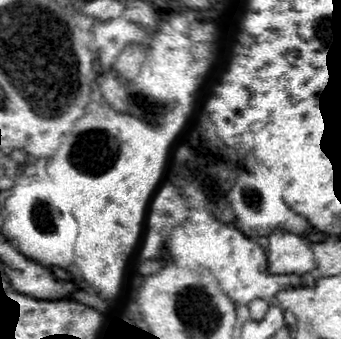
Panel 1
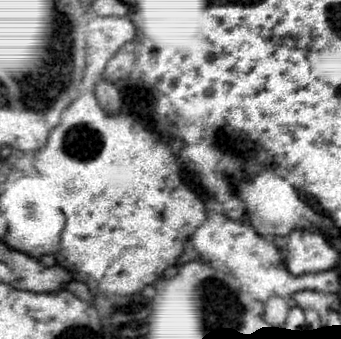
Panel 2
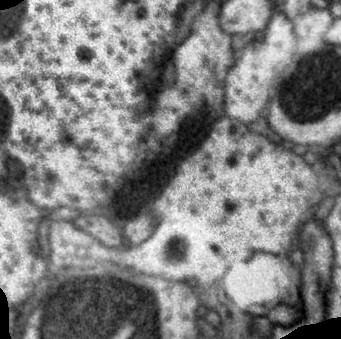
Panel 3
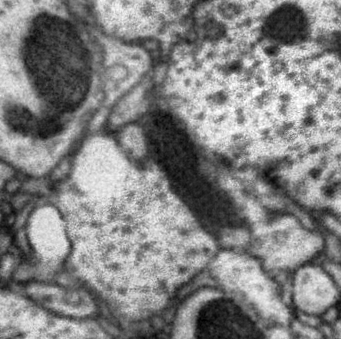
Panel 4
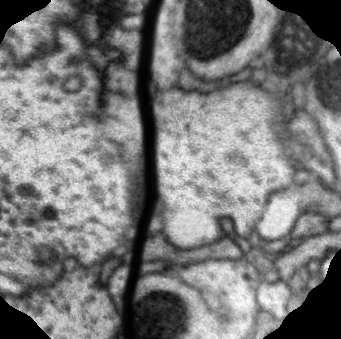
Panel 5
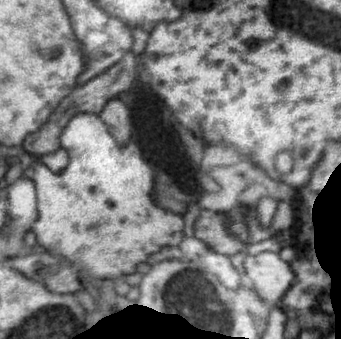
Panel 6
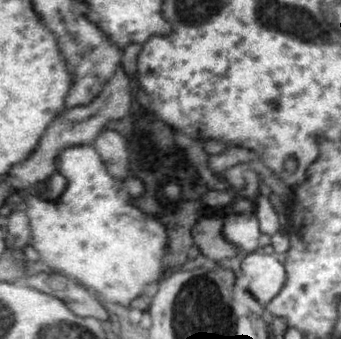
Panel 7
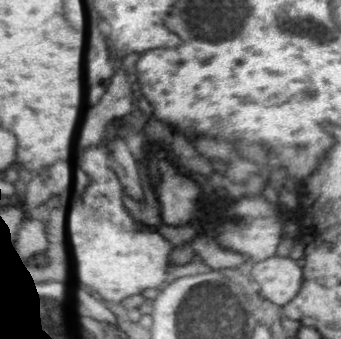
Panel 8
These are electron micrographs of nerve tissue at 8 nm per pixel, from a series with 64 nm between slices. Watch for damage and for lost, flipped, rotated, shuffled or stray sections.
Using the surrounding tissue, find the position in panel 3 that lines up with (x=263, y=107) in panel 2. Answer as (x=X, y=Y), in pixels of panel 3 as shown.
(x=110, y=76)

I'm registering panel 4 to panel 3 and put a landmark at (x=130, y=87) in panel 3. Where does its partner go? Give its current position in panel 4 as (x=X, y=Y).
(x=267, y=155)

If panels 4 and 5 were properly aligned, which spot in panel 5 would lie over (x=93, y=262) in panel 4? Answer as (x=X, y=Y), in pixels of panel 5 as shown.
(x=259, y=166)

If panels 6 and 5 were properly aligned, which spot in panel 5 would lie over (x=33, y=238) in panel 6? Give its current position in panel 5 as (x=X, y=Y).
(x=294, y=180)

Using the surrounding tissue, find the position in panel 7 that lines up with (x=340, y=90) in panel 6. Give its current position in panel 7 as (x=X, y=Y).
(x=333, y=85)

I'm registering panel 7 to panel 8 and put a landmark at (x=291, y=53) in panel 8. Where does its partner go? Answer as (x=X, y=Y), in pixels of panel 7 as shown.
(x=276, y=48)

